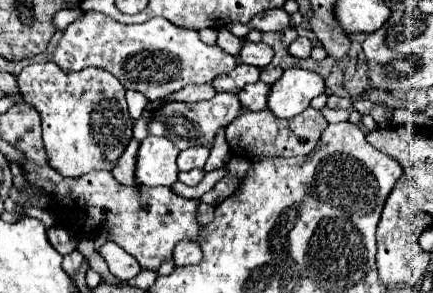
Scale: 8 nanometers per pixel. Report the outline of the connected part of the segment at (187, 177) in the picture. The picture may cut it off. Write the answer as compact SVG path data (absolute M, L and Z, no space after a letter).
M191 169L191 171L181 171L179 173L179 181L185 185L197 185L203 179L205 171L203 169Z

